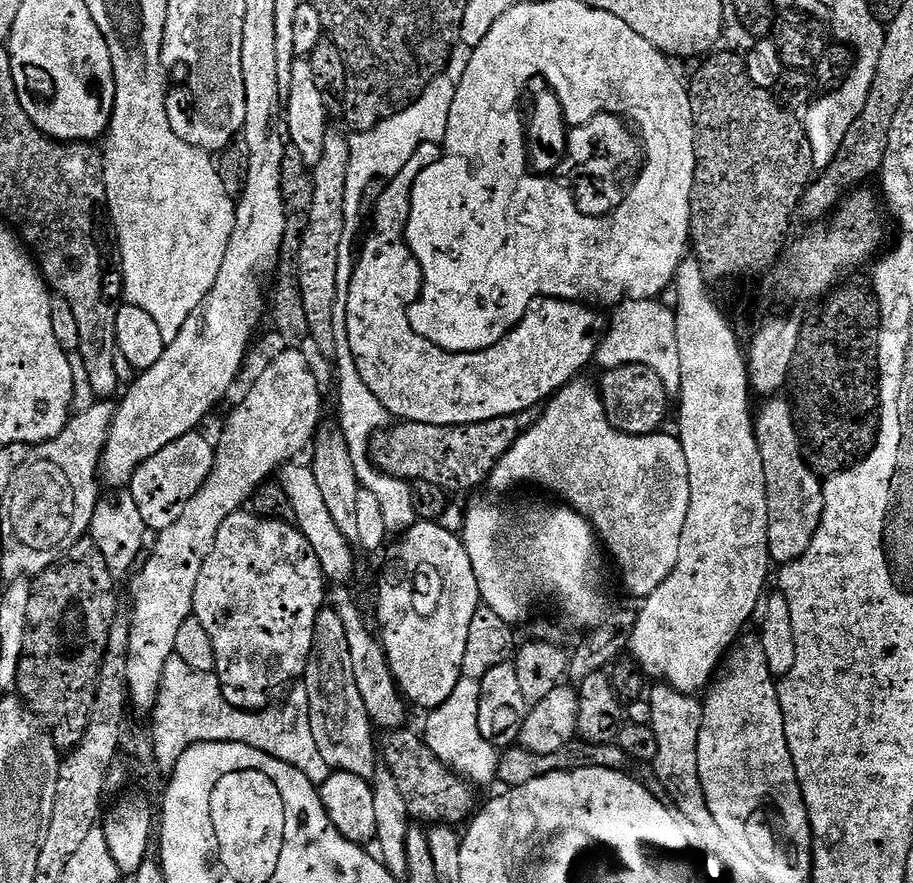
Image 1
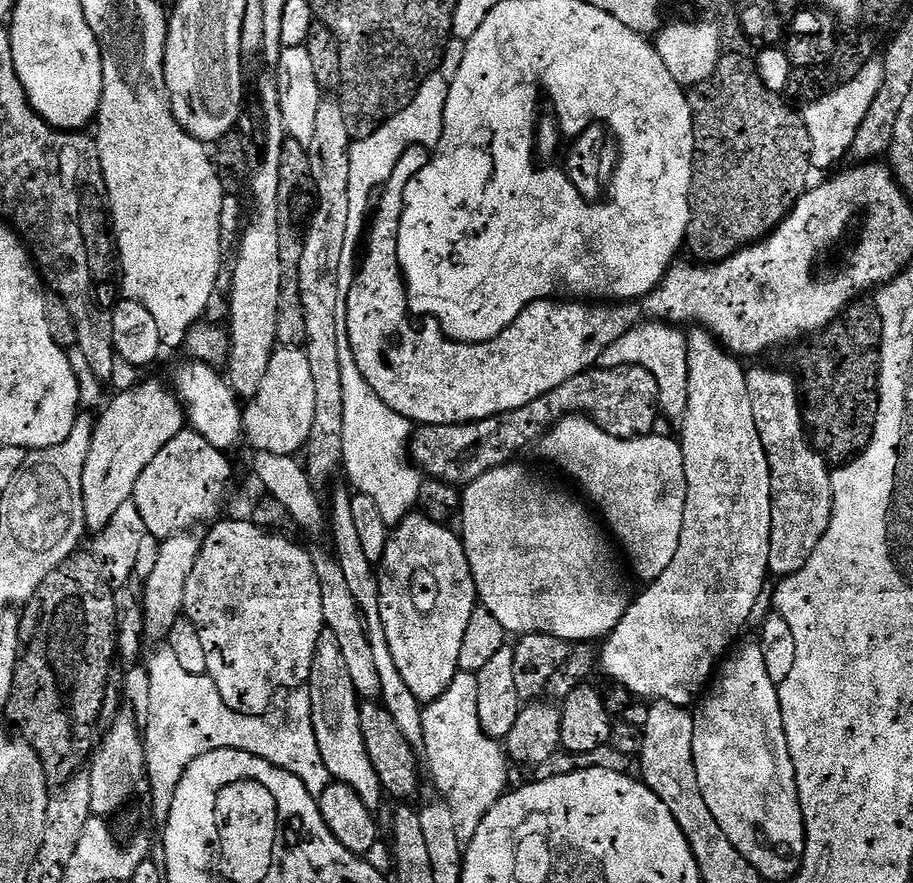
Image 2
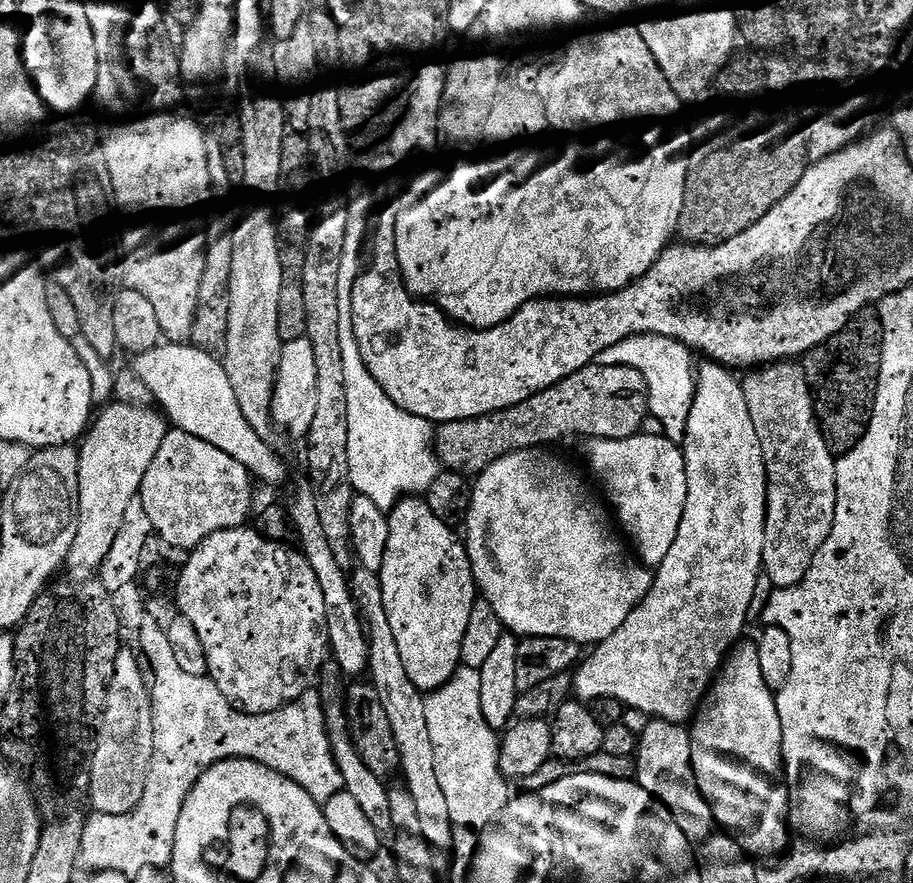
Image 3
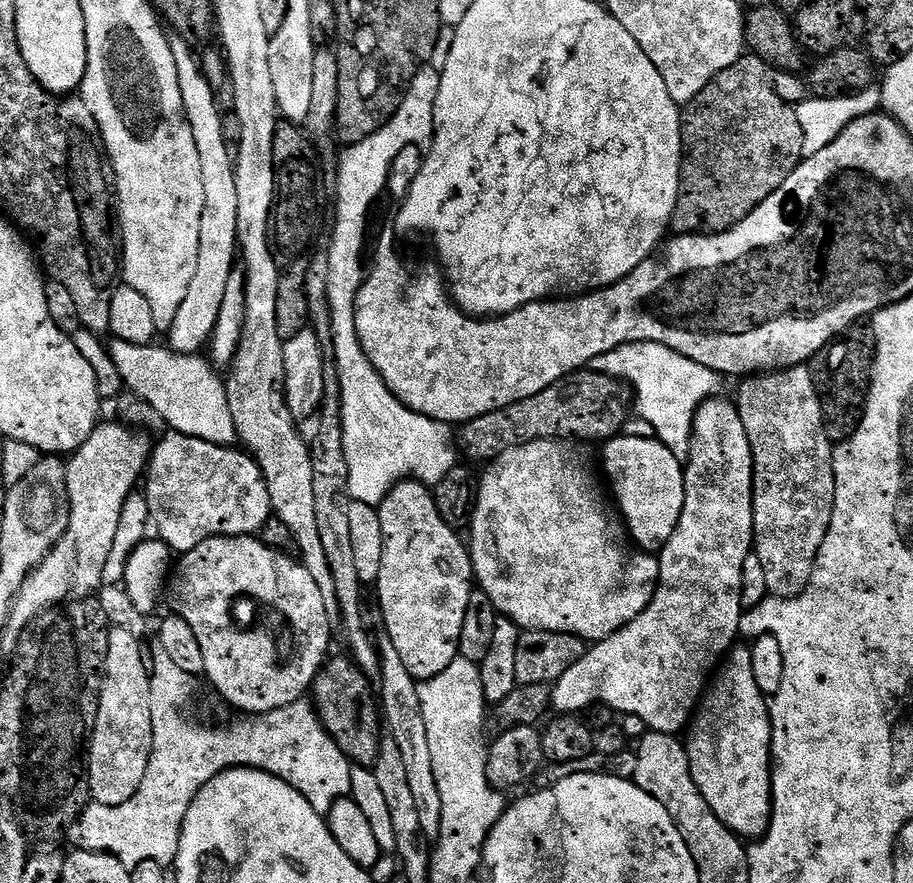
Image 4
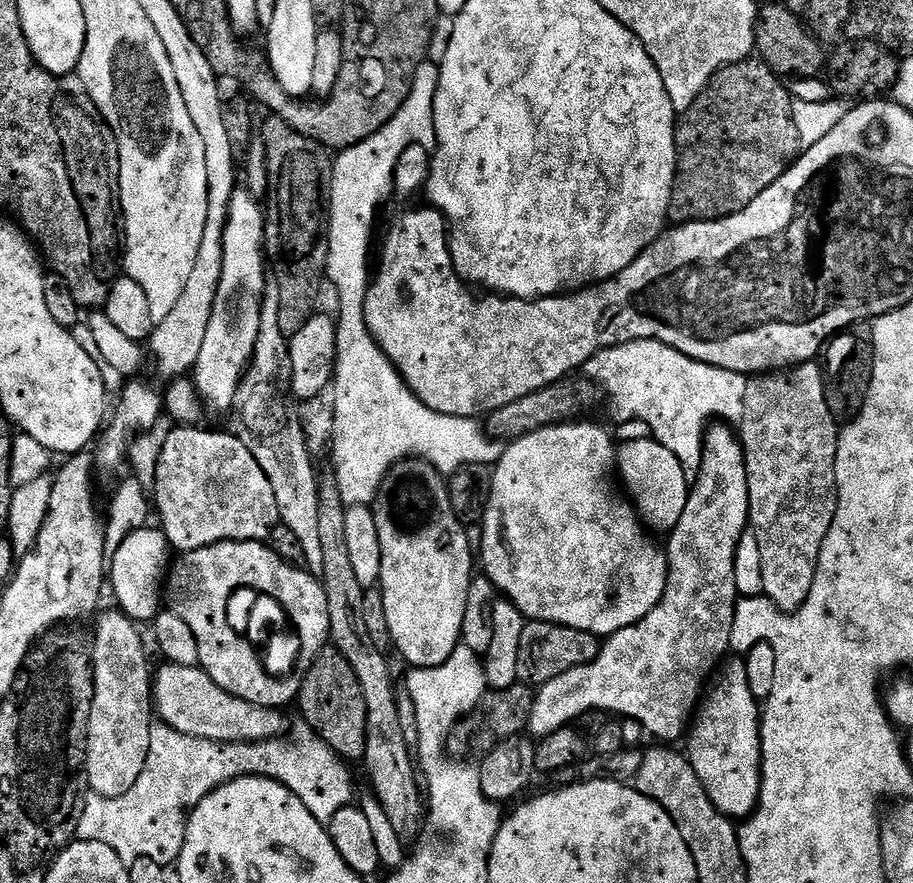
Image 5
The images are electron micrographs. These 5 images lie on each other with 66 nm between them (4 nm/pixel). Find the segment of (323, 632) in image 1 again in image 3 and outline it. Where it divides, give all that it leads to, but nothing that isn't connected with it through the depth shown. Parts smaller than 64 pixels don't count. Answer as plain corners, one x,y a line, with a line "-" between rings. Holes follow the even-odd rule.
332,666
325,667
322,672
323,680
319,685
319,695
323,697
324,706
324,725
328,728
329,744
332,747
332,754
336,759
336,766
342,774
344,791
362,806
362,811
368,819
374,830
381,834
388,834
392,831
390,822
390,800
388,798
388,788
385,781
375,776
373,771
366,766
362,758
359,757
358,750
355,749
354,742
351,741
351,735
348,733
348,720
345,716
345,697
342,695
342,686
340,688
341,677
337,669

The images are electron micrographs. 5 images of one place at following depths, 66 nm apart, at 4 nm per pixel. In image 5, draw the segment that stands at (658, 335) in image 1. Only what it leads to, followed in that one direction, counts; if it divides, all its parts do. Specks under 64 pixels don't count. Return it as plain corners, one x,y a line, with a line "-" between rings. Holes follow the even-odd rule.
635,340
613,348
602,348
595,352
584,365
583,375
588,376
597,389
608,395
608,408
616,420
641,420
649,428
651,439
657,440
674,458
680,460
685,473
695,473
700,466
700,451
704,444
704,433
710,422
739,422
742,418
742,402
749,382
747,375
715,368
692,360
686,354
674,350
657,340

